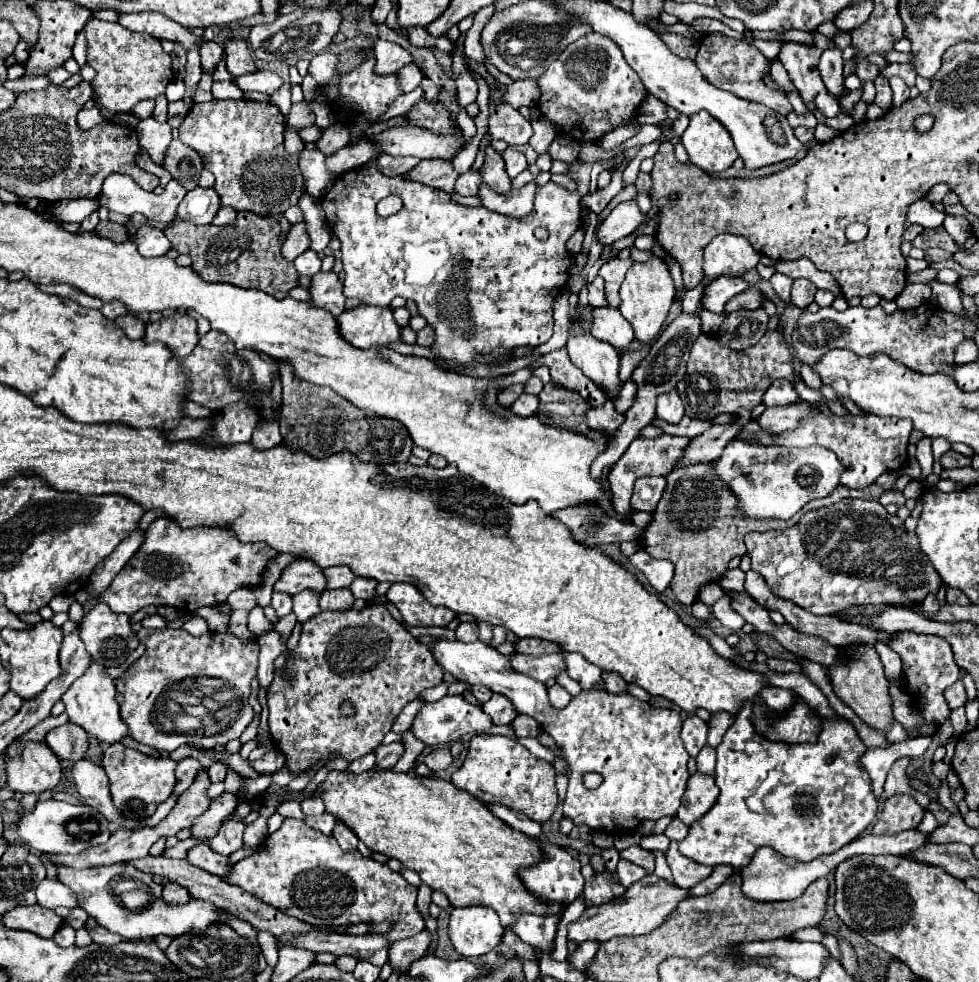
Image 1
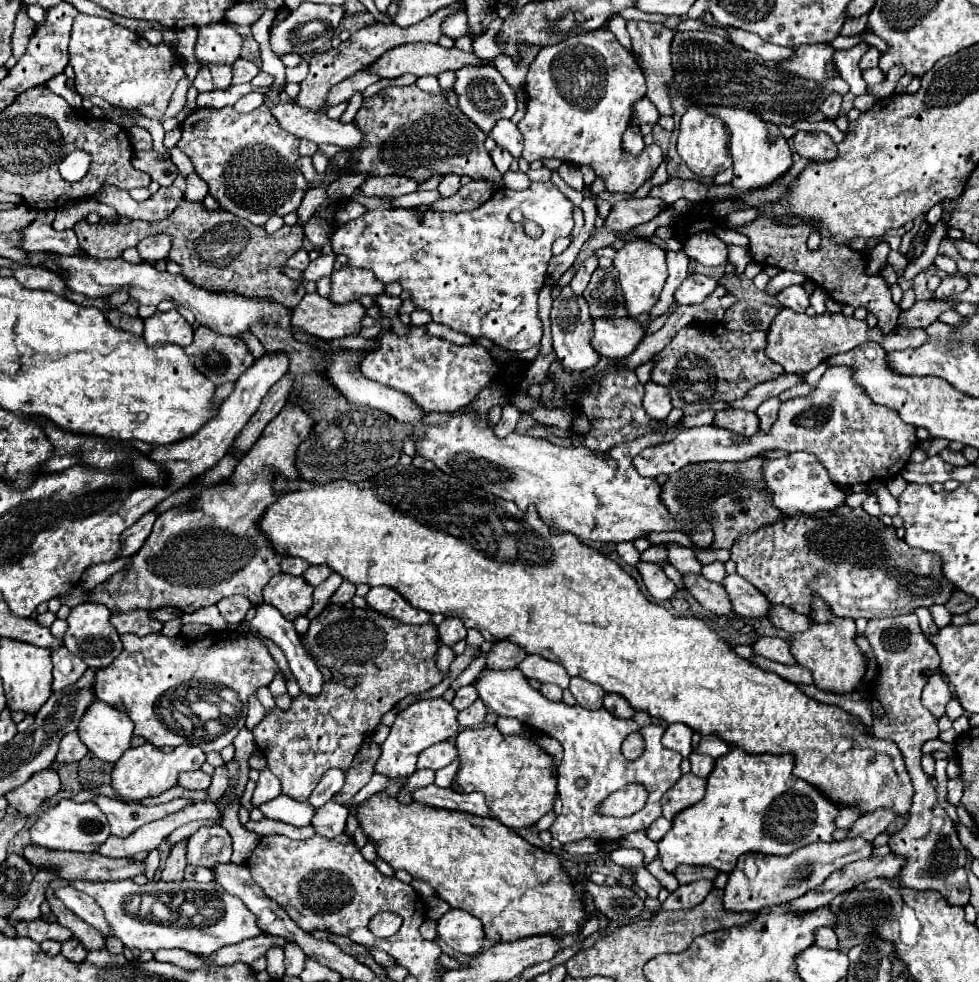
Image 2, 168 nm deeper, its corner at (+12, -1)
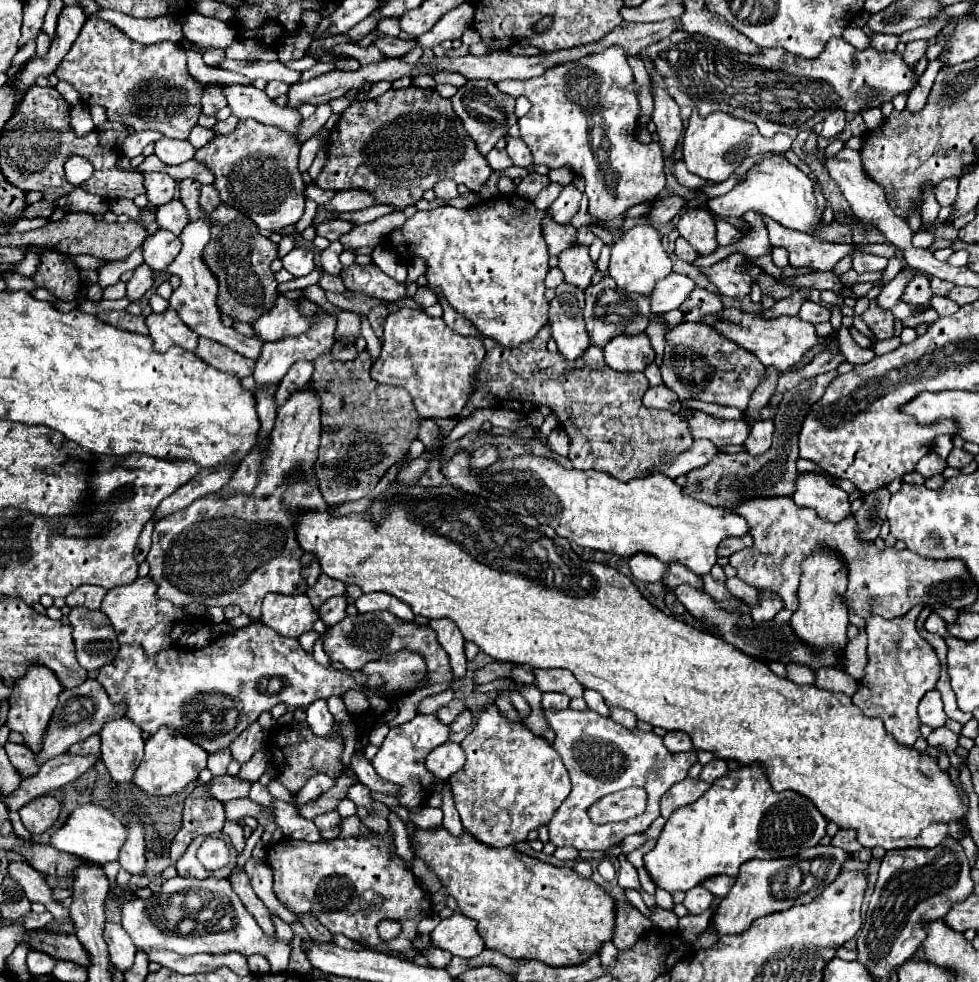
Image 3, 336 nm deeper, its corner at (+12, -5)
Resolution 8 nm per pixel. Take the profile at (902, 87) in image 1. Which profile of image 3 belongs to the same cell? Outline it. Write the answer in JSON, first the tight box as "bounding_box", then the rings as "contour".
{"bounding_box":[903,39,929,65],"contour":[[[919,39],[919,41],[911,41],[911,43],[907,43],[907,47],[905,47],[905,51],[903,51],[905,63],[907,63],[907,65],[909,65],[909,63],[911,63],[911,65],[917,65],[917,61],[925,55],[927,47],[929,47],[927,39]]]}

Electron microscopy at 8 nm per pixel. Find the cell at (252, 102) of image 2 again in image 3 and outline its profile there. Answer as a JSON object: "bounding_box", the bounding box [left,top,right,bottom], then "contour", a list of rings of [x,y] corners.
{"bounding_box":[213,115,239,135],"contour":[[[231,115],[229,119],[225,119],[225,121],[219,121],[219,123],[213,127],[213,131],[215,131],[217,135],[229,135],[229,133],[233,133],[233,131],[235,131],[237,123],[239,123],[239,119],[237,119],[235,115]]]}

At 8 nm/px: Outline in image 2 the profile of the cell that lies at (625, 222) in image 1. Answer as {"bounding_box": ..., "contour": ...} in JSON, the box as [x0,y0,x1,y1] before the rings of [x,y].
{"bounding_box":[603,197,665,233],"contour":[[[645,197],[645,199],[625,199],[625,201],[619,201],[611,207],[611,213],[607,215],[603,227],[609,229],[609,231],[617,231],[617,233],[623,233],[627,229],[633,229],[641,223],[647,223],[651,221],[657,213],[659,213],[659,207],[663,205],[665,201],[661,199],[651,199],[651,197]]]}

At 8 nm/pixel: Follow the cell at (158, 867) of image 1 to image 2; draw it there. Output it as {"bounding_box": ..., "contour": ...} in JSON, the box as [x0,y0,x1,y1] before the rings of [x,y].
{"bounding_box":[23,845,145,881],"contour":[[[27,845],[23,857],[29,859],[33,867],[53,867],[59,871],[61,879],[89,879],[89,881],[119,881],[119,879],[133,879],[139,873],[145,873],[145,861],[135,859],[111,859],[99,853],[71,853],[71,851],[49,851],[37,845]]]}

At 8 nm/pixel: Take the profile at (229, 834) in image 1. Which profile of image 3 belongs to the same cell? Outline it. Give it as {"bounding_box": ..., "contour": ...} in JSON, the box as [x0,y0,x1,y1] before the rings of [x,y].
{"bounding_box":[175,835,237,879],"contour":[[[205,835],[205,837],[197,837],[183,853],[183,857],[175,863],[177,867],[177,875],[179,877],[193,877],[193,879],[207,879],[207,877],[229,877],[235,861],[237,861],[237,851],[231,849],[231,855],[229,855],[229,863],[223,867],[223,869],[217,869],[217,871],[207,871],[199,859],[197,859],[197,849],[201,847],[201,843],[207,839],[207,837],[217,837],[217,835]]]}

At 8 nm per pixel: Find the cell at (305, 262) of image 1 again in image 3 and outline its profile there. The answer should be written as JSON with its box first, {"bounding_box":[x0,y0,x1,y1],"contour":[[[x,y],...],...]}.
{"bounding_box":[283,247,315,277],"contour":[[[295,247],[293,251],[289,251],[283,259],[283,267],[293,275],[293,277],[303,277],[309,275],[315,269],[315,261],[313,261],[313,251]]]}

